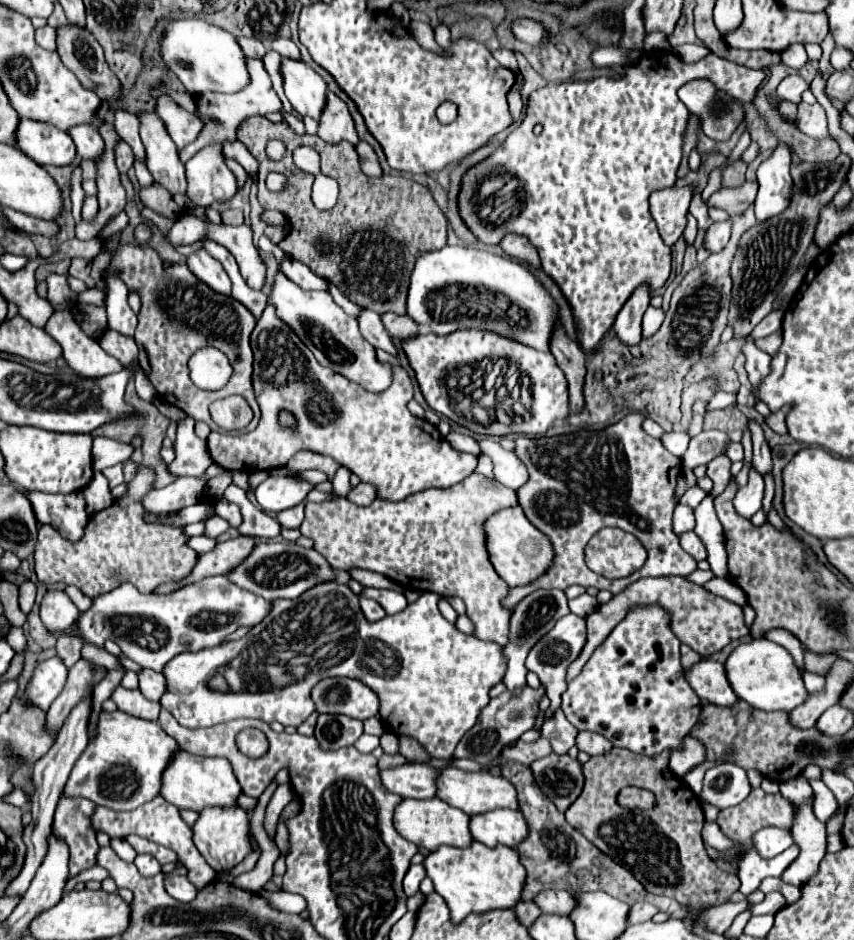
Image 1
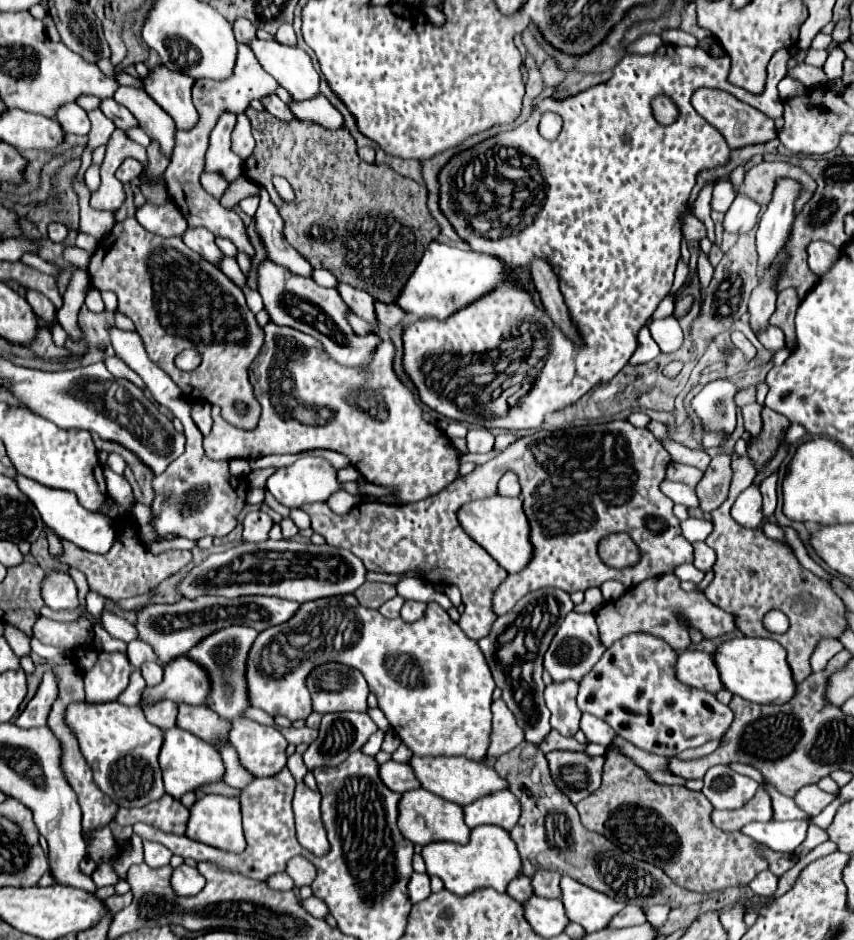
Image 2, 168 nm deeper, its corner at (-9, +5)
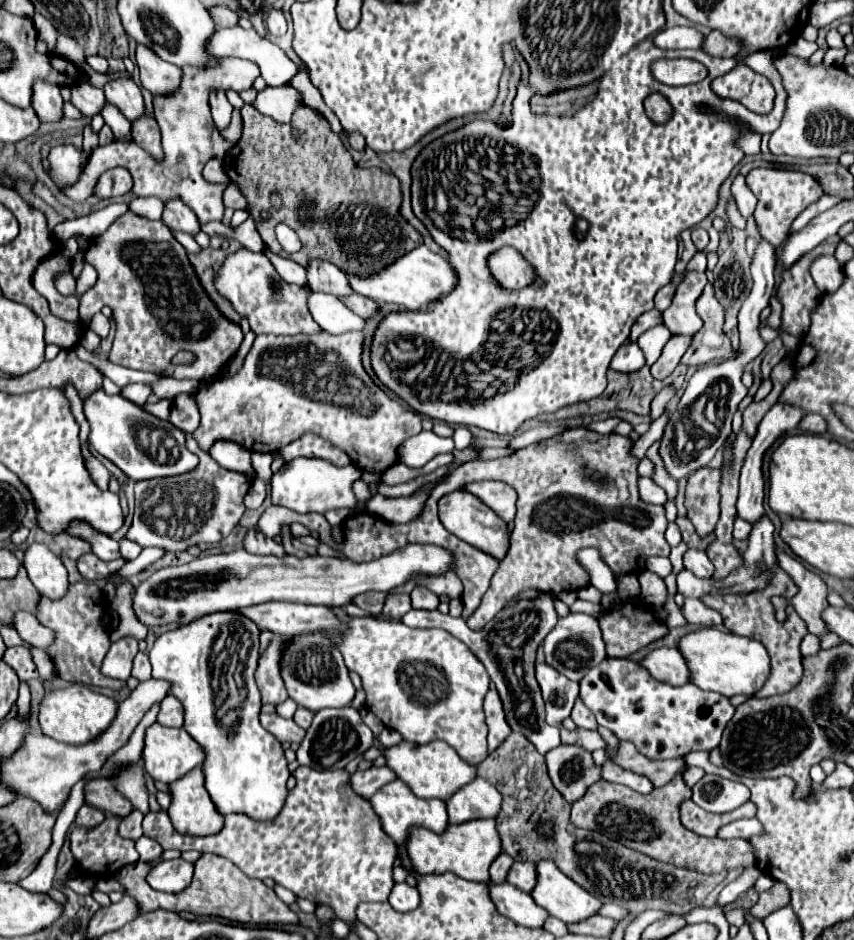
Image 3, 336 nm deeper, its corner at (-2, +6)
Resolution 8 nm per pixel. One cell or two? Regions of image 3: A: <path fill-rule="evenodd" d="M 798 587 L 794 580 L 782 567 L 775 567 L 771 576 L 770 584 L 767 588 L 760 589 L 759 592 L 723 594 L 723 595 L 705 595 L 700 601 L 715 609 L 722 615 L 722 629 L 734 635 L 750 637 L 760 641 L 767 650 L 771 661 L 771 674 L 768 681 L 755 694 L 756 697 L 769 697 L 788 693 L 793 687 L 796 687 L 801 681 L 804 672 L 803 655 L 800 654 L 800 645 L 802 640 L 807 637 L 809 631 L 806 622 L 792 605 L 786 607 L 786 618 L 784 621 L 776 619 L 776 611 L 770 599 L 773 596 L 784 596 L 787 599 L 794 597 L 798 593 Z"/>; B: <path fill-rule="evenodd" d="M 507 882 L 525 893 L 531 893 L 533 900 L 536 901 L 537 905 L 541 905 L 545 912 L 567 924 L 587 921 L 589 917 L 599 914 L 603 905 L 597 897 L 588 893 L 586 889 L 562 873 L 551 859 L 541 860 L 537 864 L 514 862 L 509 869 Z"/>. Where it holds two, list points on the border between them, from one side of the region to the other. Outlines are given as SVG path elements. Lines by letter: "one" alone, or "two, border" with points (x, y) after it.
A: one
B: two, border (536, 864), (536, 883), (531, 893)

